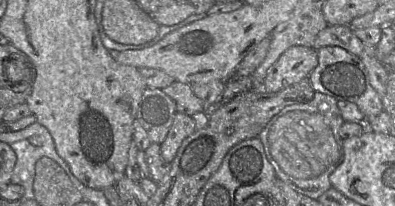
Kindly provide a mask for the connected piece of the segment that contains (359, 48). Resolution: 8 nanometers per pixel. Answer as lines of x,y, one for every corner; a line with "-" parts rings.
327,25
321,30
314,42
313,48
318,50
326,46
338,46
357,57
377,58
377,49
361,41
350,25

